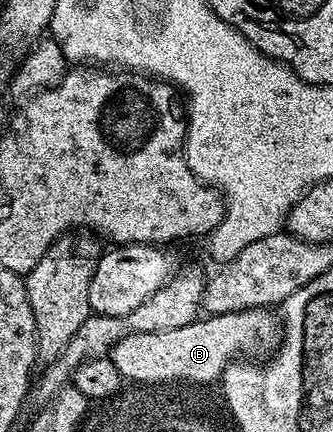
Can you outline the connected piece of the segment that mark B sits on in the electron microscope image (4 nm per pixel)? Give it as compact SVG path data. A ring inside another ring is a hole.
M270 308L212 314L168 332L126 335L110 347L108 357L112 364L116 364L116 372L120 372L127 383L138 382L156 387L163 384L207 387L211 382L218 381L231 362L245 355L242 354L245 350L251 350L255 355L252 356L258 360L273 358L284 341L281 332L284 326L279 320L279 315Z

